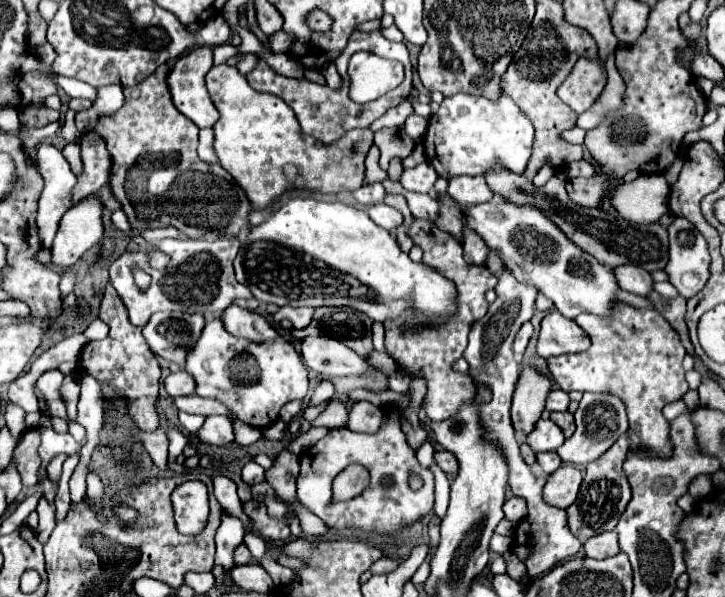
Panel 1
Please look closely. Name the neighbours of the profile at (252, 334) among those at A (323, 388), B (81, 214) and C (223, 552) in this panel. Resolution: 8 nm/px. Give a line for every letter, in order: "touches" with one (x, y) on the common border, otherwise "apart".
A: apart
B: apart
C: apart

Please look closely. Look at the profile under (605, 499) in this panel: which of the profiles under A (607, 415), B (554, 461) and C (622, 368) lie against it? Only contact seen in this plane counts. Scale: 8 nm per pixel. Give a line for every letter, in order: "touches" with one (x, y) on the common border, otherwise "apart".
A: touches (606, 449)
B: apart
C: touches (629, 440)

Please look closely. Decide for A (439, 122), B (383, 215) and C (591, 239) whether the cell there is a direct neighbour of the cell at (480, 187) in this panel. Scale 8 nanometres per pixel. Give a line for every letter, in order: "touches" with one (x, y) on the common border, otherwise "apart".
A: touches (468, 175)
B: apart
C: touches (489, 186)

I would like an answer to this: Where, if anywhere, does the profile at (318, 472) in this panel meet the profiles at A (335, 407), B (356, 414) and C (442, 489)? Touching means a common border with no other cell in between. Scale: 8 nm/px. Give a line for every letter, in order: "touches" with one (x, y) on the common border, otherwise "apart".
A: touches (337, 428)
B: touches (368, 433)
C: touches (434, 487)

